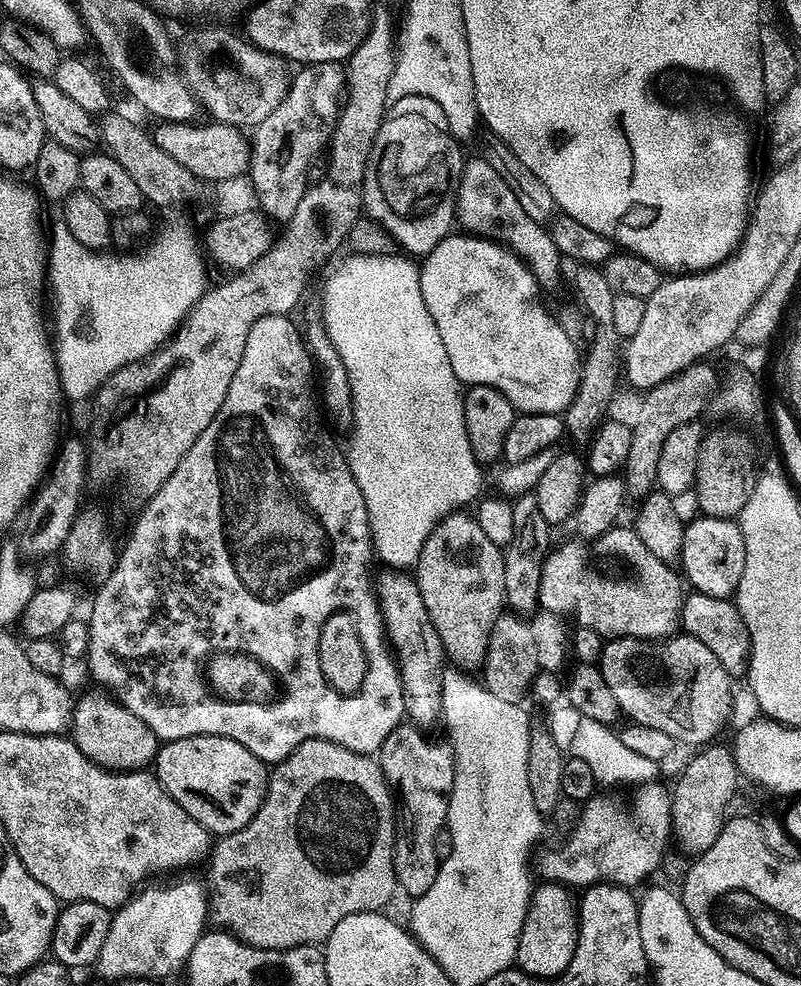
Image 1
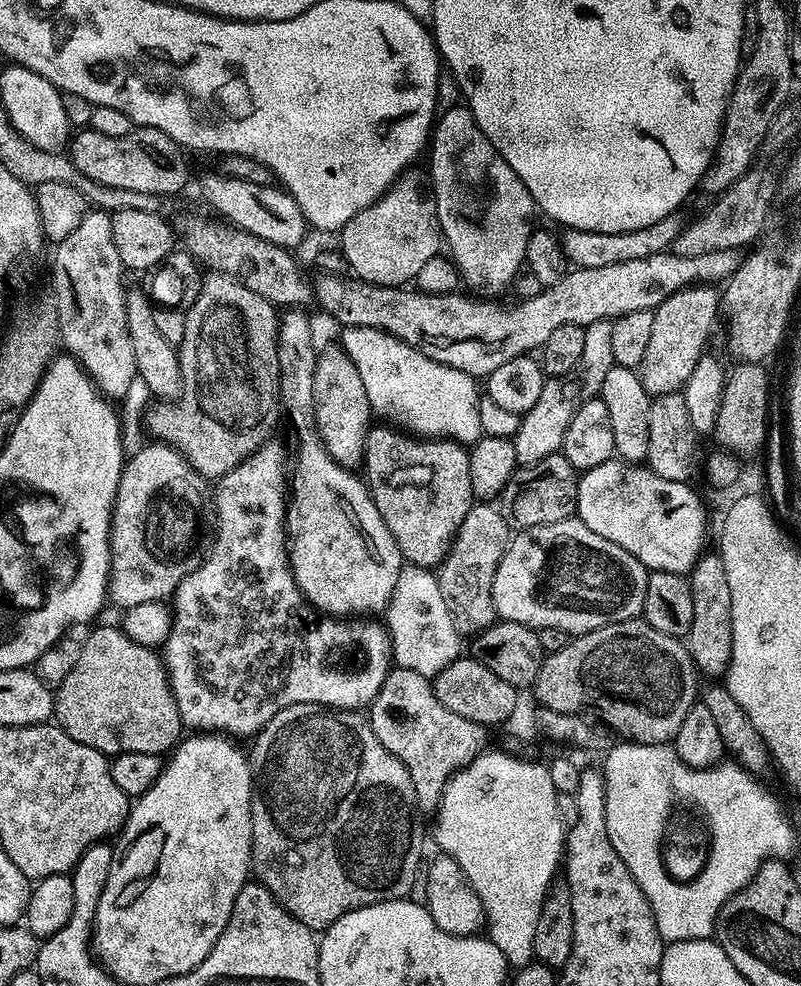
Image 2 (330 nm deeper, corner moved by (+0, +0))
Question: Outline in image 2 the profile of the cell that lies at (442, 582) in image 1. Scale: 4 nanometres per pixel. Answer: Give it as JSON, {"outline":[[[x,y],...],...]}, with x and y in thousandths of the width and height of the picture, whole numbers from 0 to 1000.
{"outline":[[[461,433],[454,444],[452,479],[457,484],[459,498],[464,500],[467,513],[472,513],[472,521],[477,521],[477,529],[482,529],[487,542],[492,542],[492,550],[497,550],[501,565],[511,573],[539,578],[556,565],[566,544],[583,519],[591,515],[592,504],[587,489],[586,455],[558,444],[524,445],[529,446],[518,446],[517,443],[508,442],[504,438],[493,438],[489,434]]]}

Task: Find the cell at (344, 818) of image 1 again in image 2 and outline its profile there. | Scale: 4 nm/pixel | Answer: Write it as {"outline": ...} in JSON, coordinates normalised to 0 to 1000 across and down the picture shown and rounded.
{"outline":[[[368,714],[367,716],[357,716],[357,720],[347,720],[347,724],[342,724],[342,728],[337,728],[335,735],[327,741],[320,743],[313,755],[315,763],[312,759],[312,774],[317,784],[317,810],[315,813],[315,875],[312,880],[317,885],[318,891],[328,897],[332,903],[337,903],[337,907],[342,907],[342,911],[347,916],[351,917],[373,937],[391,943],[403,943],[411,941],[417,935],[422,935],[422,931],[427,931],[427,927],[441,925],[448,921],[456,921],[463,917],[471,917],[473,913],[503,913],[513,906],[509,904],[513,903],[514,896],[517,896],[518,892],[521,896],[522,885],[527,880],[527,872],[524,876],[524,836],[519,833],[522,816],[519,813],[519,806],[517,805],[517,797],[512,793],[512,785],[507,781],[507,777],[502,777],[502,773],[497,773],[497,769],[492,769],[492,765],[487,765],[487,761],[482,761],[482,757],[477,757],[477,753],[472,753],[472,748],[467,744],[463,734],[459,733],[458,729],[456,729],[448,721],[431,720],[428,718],[406,718],[403,714]]]}

